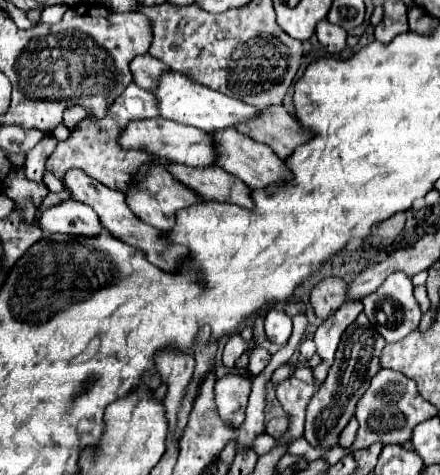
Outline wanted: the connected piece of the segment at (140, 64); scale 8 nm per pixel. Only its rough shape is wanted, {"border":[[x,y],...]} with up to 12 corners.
{"border":[[141,55],[131,61],[133,81],[155,91],[159,77],[171,71],[165,63]]}

